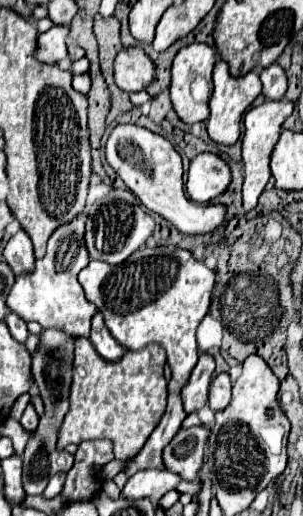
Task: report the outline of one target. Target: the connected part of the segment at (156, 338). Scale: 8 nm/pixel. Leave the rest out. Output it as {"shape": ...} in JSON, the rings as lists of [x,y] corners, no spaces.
{"shape":[[[140,248],[118,266],[90,260],[90,264],[80,270],[78,280],[82,282],[86,298],[102,312],[112,336],[124,348],[142,350],[148,344],[160,344],[168,354],[168,366],[172,370],[172,380],[168,382],[168,408],[144,448],[134,458],[124,462],[124,474],[132,476],[146,468],[166,470],[166,464],[162,462],[162,450],[166,442],[174,438],[182,426],[182,420],[186,418],[180,390],[188,382],[192,368],[198,362],[196,328],[208,314],[210,294],[214,288],[214,270],[210,270],[204,262],[198,262],[188,250]]]}

